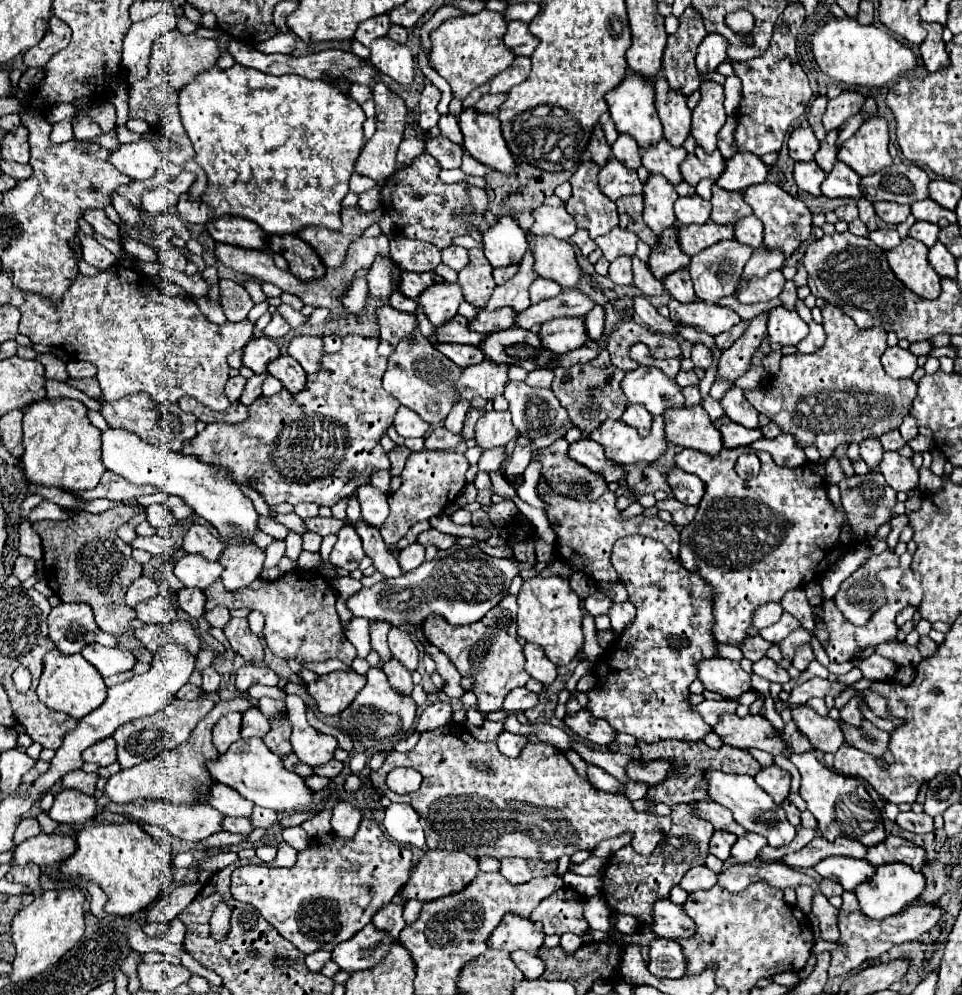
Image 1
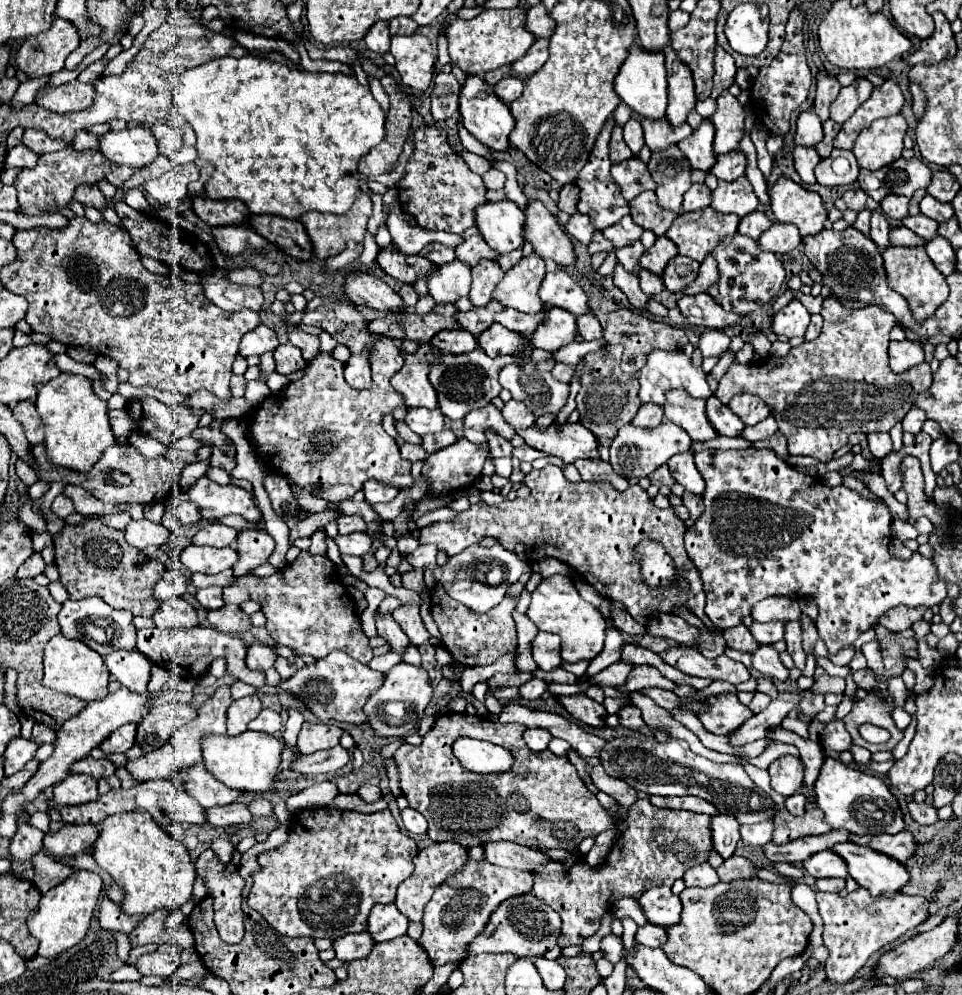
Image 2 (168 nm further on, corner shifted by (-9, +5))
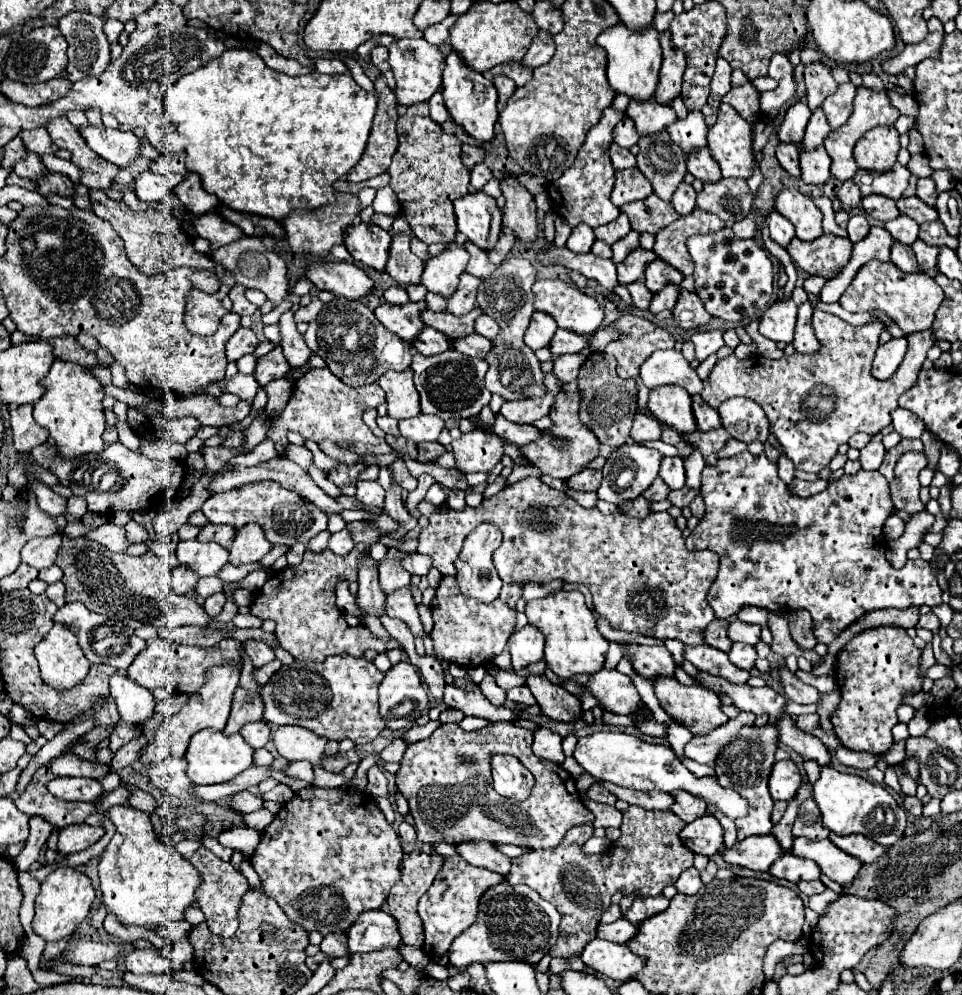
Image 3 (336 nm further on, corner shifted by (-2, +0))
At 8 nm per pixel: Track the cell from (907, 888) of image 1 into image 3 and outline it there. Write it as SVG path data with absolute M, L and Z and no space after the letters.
M794 838L792 854L814 860L822 874L838 884L850 884L862 866L854 856L840 852L840 848L836 848L830 840L816 842L810 838Z

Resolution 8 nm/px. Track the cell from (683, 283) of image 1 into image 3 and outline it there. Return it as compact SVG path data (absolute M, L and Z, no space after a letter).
M660 258L652 260L644 272L646 272L646 286L652 292L658 292L666 284L676 284L678 286L682 282L682 278L684 278L680 272L676 272L676 268L672 268L670 264L666 264Z

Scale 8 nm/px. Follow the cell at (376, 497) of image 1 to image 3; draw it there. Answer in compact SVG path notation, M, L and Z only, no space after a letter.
M358 482L356 484L358 492L356 492L356 498L362 502L362 504L368 504L368 506L378 506L382 508L384 506L384 488L378 484L378 482Z

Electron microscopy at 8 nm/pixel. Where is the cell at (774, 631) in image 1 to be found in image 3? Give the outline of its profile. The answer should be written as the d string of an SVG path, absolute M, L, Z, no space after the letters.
M734 620L728 626L728 638L732 642L744 642L744 644L754 646L760 640L760 626L752 626L752 624L744 624L740 620Z

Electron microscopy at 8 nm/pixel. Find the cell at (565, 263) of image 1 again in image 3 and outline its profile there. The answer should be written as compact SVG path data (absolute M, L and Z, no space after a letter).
M508 172L500 182L500 190L502 190L502 196L506 198L506 204L502 208L504 226L508 226L522 242L532 244L538 232L534 196L522 184L518 184L516 176Z

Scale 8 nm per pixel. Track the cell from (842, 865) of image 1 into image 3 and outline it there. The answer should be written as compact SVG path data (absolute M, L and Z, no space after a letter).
M786 854L786 856L780 856L776 860L776 864L772 864L768 868L768 874L772 874L774 878L780 878L780 880L788 880L788 882L818 880L820 868L816 868L816 864L812 864L812 860L804 860L794 854Z

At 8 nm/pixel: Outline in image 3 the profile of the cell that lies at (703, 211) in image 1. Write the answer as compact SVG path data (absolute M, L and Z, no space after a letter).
M682 182L678 188L676 188L676 192L674 192L674 196L672 196L672 206L674 206L674 210L678 212L678 214L690 214L694 208L696 208L696 190L690 186L690 184L686 184L686 182Z

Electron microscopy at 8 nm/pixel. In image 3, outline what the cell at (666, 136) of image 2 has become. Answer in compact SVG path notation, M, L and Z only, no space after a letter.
M654 98L650 100L630 100L626 114L636 122L636 130L640 136L660 132L672 120L676 120L676 114L670 104L658 104Z

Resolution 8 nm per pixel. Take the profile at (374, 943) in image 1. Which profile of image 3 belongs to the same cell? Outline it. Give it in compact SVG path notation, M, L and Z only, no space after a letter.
M336 932L336 934L326 934L326 936L324 936L324 940L322 940L322 944L320 944L320 950L322 950L324 954L328 954L328 956L350 956L346 946L348 946L346 934Z

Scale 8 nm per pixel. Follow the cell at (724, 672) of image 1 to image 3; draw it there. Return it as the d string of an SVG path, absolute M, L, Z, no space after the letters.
M622 644L624 656L630 660L634 672L642 678L654 678L660 672L674 676L676 664L672 654L664 646L640 646L640 644Z

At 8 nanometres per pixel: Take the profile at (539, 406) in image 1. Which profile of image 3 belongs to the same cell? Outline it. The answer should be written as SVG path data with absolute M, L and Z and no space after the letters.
M508 258L504 260L488 280L482 280L478 286L478 308L494 318L500 326L500 334L492 340L492 350L486 354L488 372L484 386L492 394L500 394L504 400L522 400L544 396L542 390L544 374L540 370L540 362L534 352L524 344L524 332L528 328L530 316L534 312L532 306L532 284L536 282L536 268L532 262L524 258Z

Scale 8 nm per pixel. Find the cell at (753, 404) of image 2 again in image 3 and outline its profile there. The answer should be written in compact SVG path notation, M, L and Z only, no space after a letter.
M730 398L718 408L718 414L720 414L724 430L732 438L742 440L746 444L750 444L756 438L760 442L766 442L770 434L768 418L754 400Z

